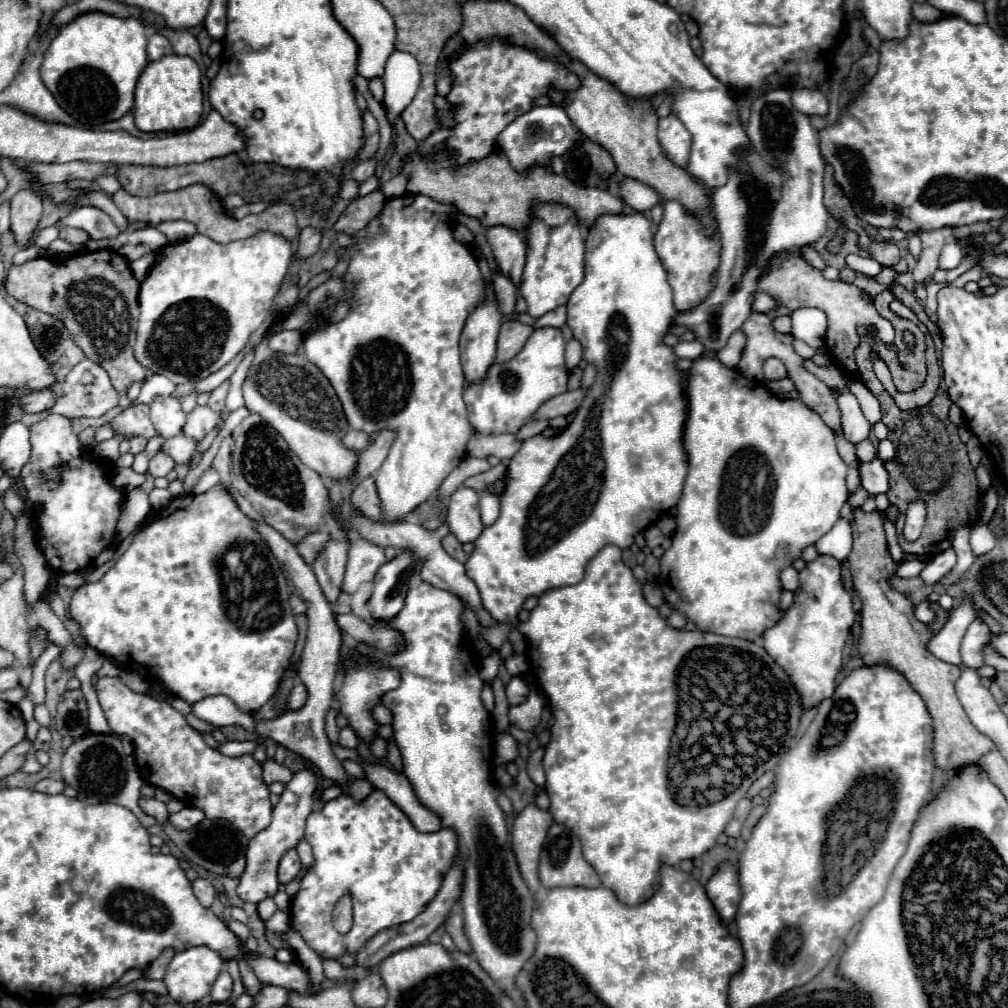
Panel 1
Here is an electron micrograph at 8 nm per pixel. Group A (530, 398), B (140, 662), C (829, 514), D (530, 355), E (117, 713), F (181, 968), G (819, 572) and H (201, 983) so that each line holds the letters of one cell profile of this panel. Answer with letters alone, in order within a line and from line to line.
A D
B
C
E
F H
G

